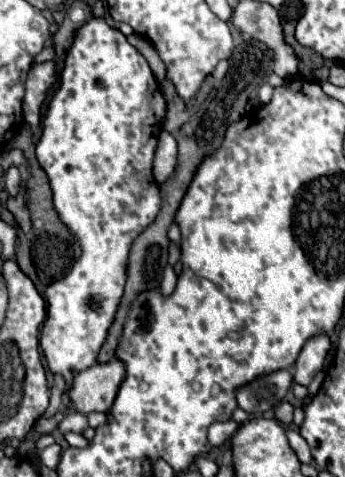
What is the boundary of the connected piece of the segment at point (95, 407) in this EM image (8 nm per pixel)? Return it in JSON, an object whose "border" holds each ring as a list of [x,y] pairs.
{"border":[[[111,360],[107,364],[95,364],[75,376],[75,382],[65,390],[67,408],[73,412],[107,412],[123,382],[123,362]]]}

